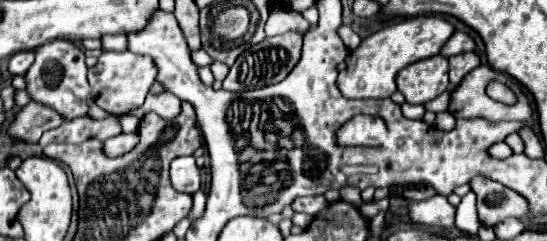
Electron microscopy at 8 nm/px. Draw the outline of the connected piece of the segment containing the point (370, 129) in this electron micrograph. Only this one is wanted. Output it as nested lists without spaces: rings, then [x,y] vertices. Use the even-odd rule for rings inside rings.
[[[356,114],[336,130],[336,144],[348,146],[380,146],[388,134],[388,126],[380,116]]]

